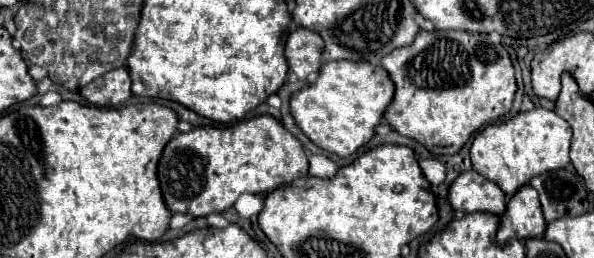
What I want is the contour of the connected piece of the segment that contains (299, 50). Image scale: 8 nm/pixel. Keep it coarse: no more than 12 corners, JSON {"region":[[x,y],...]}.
{"region":[[296,28],[286,40],[290,70],[304,82],[320,72],[324,40]]}

